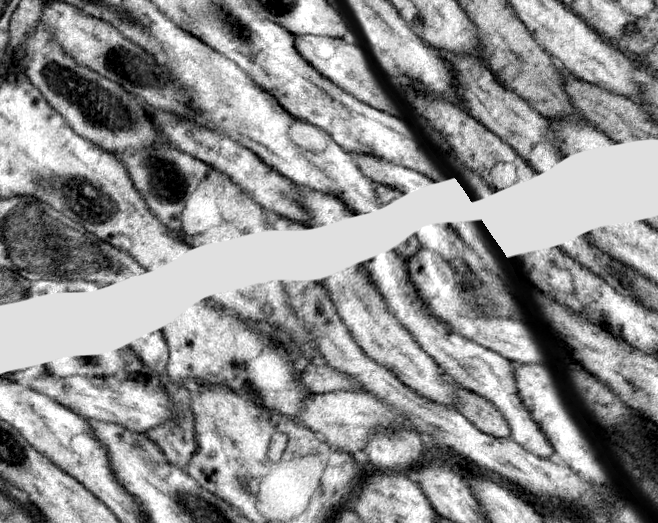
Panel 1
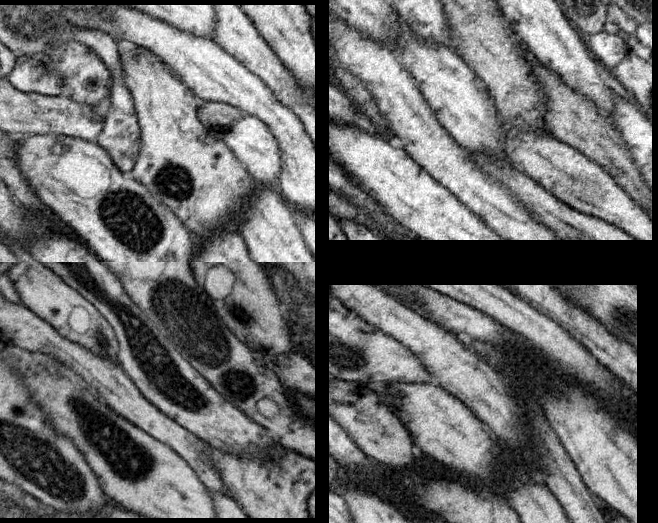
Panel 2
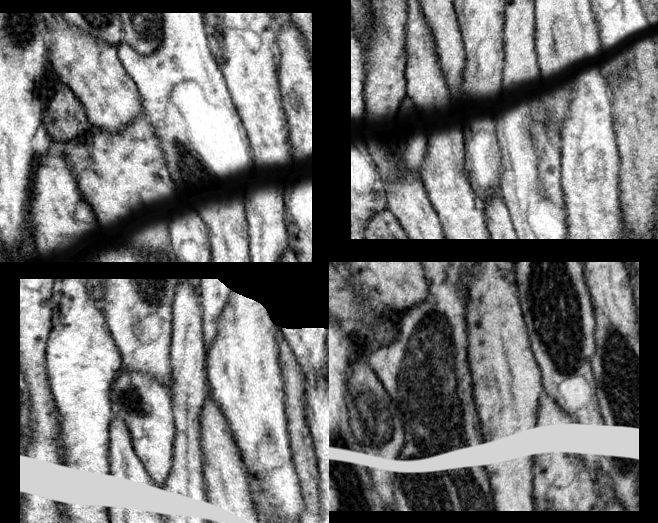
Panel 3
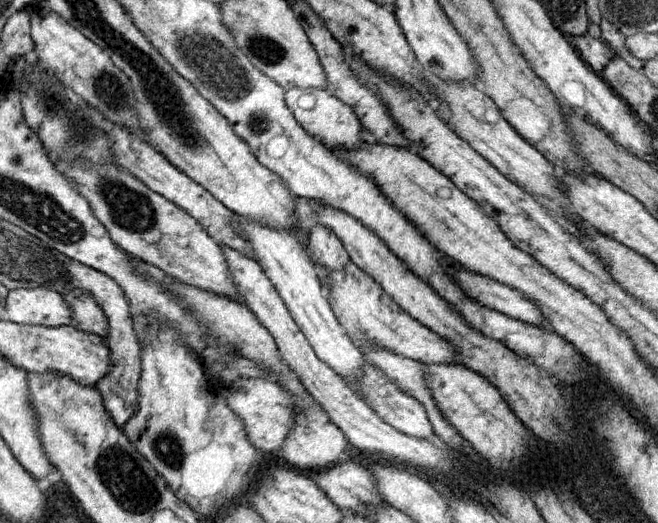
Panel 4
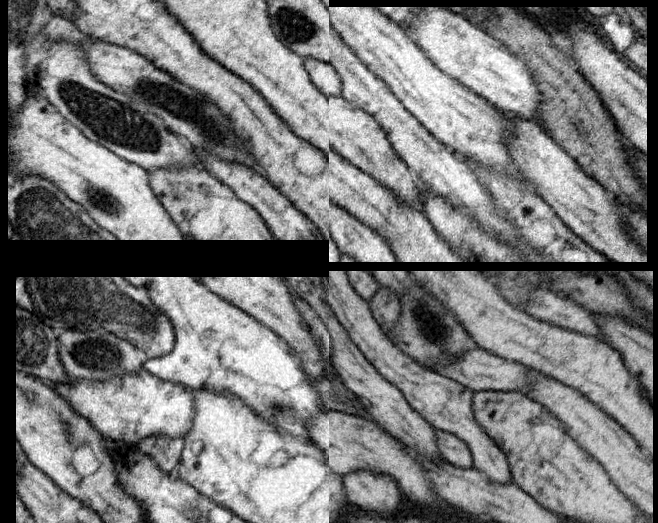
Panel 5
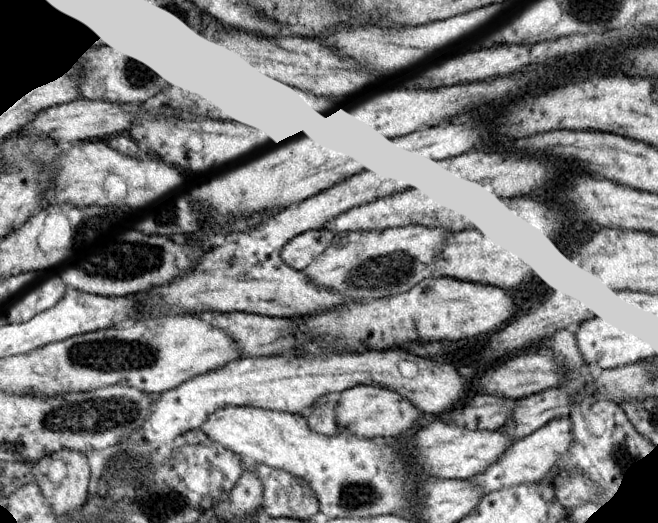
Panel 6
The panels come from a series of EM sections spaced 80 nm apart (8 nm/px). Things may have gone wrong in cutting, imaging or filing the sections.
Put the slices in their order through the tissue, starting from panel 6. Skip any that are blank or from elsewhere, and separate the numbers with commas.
6, 2, 4, 1, 5, 3

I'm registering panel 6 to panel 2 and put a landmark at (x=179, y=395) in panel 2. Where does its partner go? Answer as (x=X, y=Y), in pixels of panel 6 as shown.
(x=139, y=263)

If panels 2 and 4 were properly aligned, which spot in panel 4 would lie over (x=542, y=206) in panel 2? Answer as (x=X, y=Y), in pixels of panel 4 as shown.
(x=569, y=228)

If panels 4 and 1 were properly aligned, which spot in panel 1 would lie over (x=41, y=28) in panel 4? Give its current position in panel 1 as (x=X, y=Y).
(x=47, y=14)

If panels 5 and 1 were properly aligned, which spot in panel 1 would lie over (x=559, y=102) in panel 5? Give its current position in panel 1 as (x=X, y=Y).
(x=514, y=53)

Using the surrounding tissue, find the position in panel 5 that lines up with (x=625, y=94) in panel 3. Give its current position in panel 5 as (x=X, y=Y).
(x=580, y=140)

